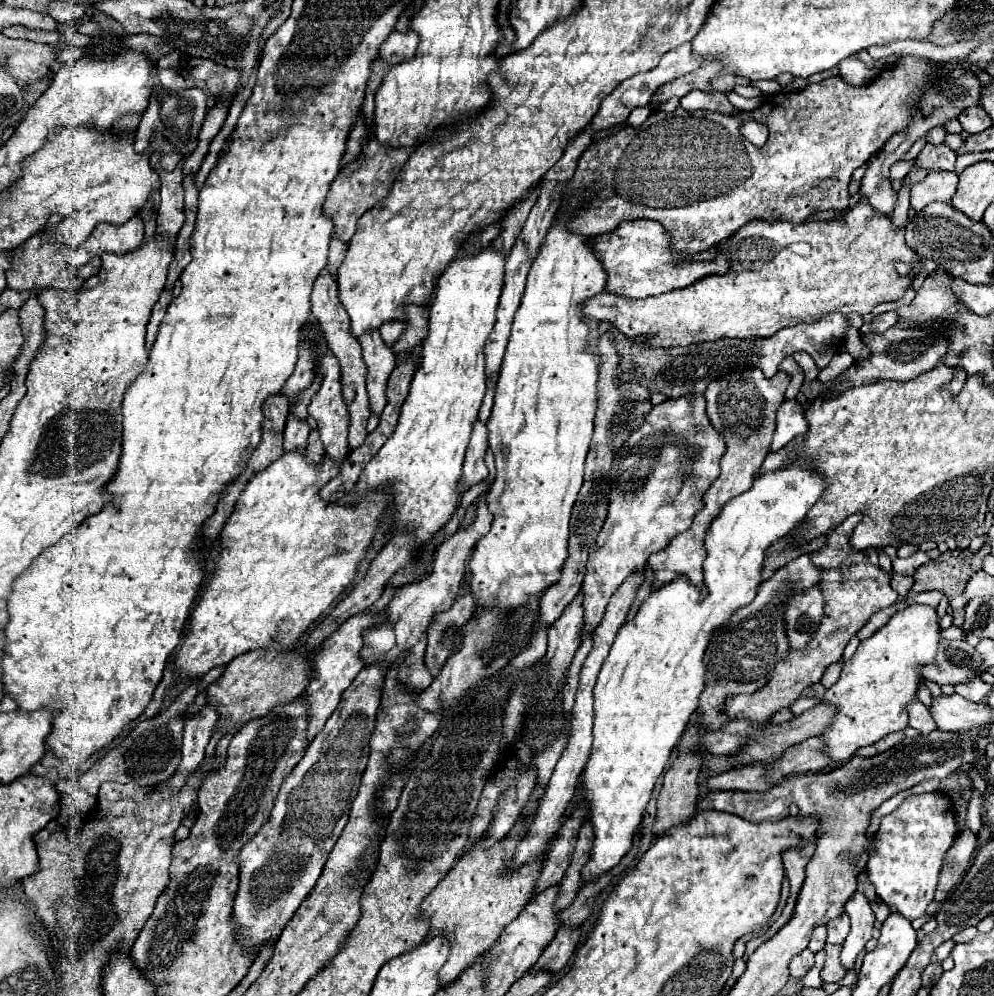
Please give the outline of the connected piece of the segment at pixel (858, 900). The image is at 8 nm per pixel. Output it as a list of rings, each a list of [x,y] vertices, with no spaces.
[[[859,891],[847,901],[845,911],[847,911],[849,919],[851,919],[851,931],[849,931],[847,941],[843,943],[843,949],[841,949],[839,959],[841,959],[841,965],[847,971],[851,971],[855,967],[857,955],[865,949],[867,941],[871,939],[875,915],[873,915],[873,911],[869,907],[869,901]]]

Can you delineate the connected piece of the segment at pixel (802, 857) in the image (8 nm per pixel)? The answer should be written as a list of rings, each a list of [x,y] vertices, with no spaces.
[[[801,845],[801,849],[789,849],[783,853],[783,863],[785,863],[785,873],[791,885],[791,895],[789,895],[789,903],[785,905],[779,923],[775,923],[775,933],[789,921],[789,917],[793,917],[793,909],[795,909],[795,901],[797,901],[797,893],[801,891],[801,885],[805,881],[805,865],[809,863],[809,859],[815,853],[815,845]]]

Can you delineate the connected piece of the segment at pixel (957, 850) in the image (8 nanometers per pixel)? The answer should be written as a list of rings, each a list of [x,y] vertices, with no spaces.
[[[963,829],[957,835],[957,841],[949,849],[949,853],[945,853],[943,869],[939,873],[939,885],[935,891],[935,901],[945,901],[949,891],[961,881],[961,877],[969,869],[969,861],[975,851],[975,843],[977,843],[977,837],[969,829]]]

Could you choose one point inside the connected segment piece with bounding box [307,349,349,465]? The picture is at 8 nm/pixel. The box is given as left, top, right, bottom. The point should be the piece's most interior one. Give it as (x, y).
(327, 407)

